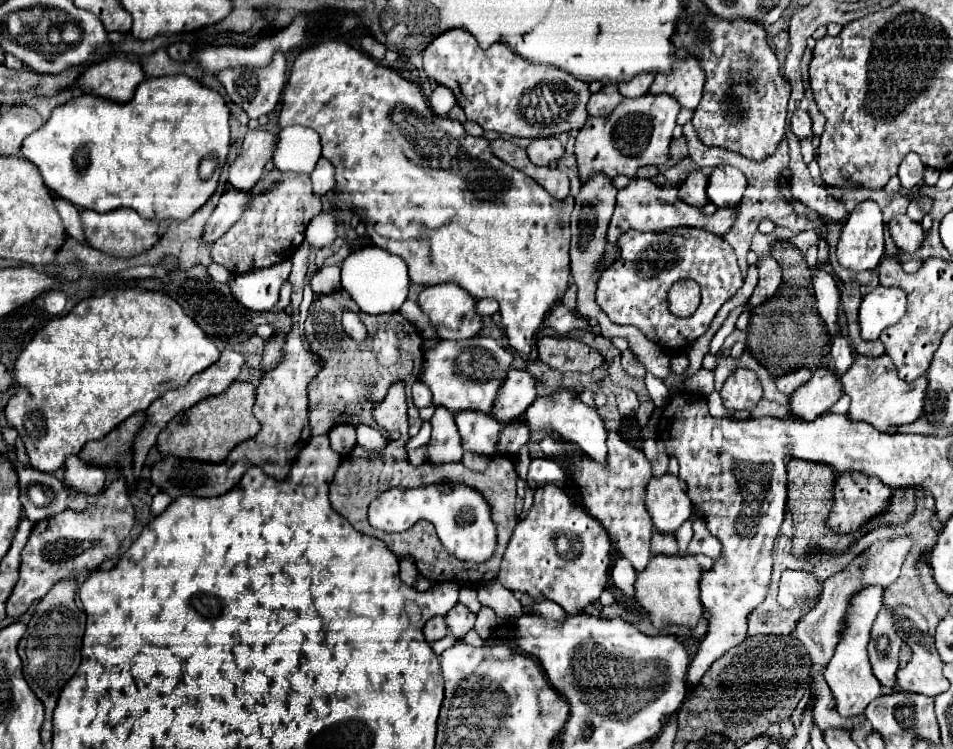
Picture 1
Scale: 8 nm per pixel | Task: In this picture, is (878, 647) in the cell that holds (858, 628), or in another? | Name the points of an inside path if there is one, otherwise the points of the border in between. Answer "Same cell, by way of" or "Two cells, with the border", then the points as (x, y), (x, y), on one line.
Two cells, with the border (884, 607), (881, 608), (873, 622), (868, 655), (873, 674), (875, 674), (877, 680), (879, 680), (886, 691)

